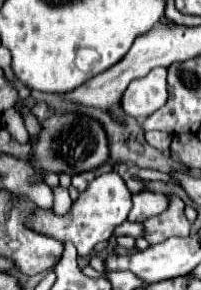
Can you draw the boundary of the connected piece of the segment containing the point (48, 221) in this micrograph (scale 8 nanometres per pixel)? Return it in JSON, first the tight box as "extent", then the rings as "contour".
{"extent":[27,172,131,256],"contour":[[[107,172],[99,178],[95,178],[85,192],[79,194],[79,198],[73,202],[71,210],[65,214],[65,216],[59,216],[55,214],[55,210],[51,208],[39,208],[35,206],[31,210],[31,214],[27,216],[27,228],[43,234],[43,236],[49,236],[49,238],[55,238],[59,242],[73,242],[79,256],[87,256],[93,252],[95,244],[107,240],[111,234],[113,234],[113,228],[121,222],[127,220],[127,214],[131,210],[131,192],[125,184],[125,180],[117,174],[117,172]]]}

